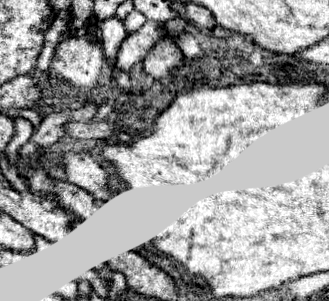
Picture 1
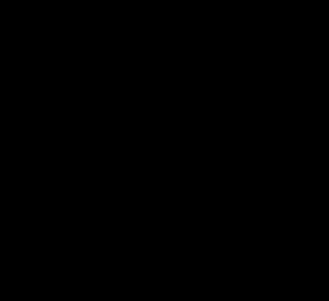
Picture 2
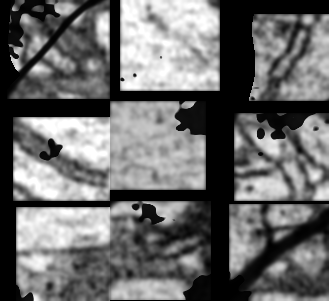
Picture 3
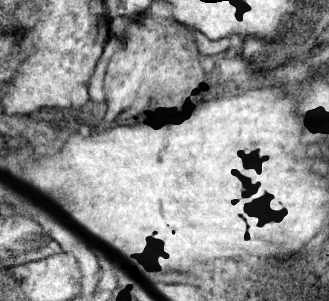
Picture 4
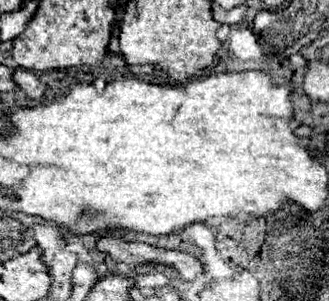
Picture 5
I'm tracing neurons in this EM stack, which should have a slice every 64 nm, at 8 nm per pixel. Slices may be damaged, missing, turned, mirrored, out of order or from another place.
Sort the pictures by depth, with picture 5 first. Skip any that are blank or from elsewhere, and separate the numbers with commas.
5, 4, 3, 1

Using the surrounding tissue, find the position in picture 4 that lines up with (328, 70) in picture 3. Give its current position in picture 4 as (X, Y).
(63, 66)

